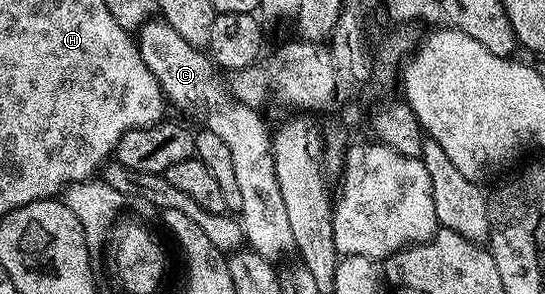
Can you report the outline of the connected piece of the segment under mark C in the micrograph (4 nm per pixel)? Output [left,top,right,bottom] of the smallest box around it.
[138,18,294,258]

